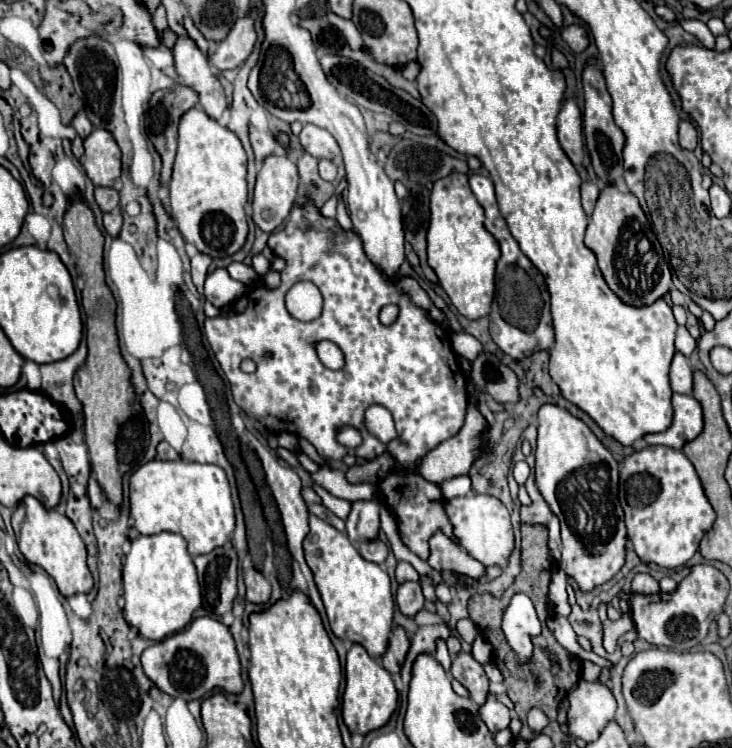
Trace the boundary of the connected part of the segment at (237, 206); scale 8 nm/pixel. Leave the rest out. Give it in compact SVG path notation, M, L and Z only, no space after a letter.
M200 107L182 115L178 127L178 153L174 161L174 173L170 179L170 213L186 241L210 257L232 257L242 249L248 236L245 206L248 203L247 155L240 139L210 119Z

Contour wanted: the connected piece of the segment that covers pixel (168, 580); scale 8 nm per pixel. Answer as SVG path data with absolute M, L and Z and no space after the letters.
M158 533L138 537L132 541L130 553L124 557L124 619L136 627L140 635L152 641L182 631L190 621L192 613L202 605L202 589L196 579L196 567L188 555L182 535Z

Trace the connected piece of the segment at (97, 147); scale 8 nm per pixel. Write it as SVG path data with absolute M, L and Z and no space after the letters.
M94 129L90 137L84 139L84 157L80 159L80 163L84 165L86 175L96 187L114 187L114 181L120 177L120 151L112 135L104 129Z

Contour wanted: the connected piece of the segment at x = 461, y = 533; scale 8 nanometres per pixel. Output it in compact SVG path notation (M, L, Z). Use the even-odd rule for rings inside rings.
M478 493L448 499L446 513L450 517L450 523L454 525L454 535L458 537L460 547L464 547L474 559L478 559L486 567L508 565L508 559L514 551L514 531L510 523L510 513L500 499L490 495L478 495Z

